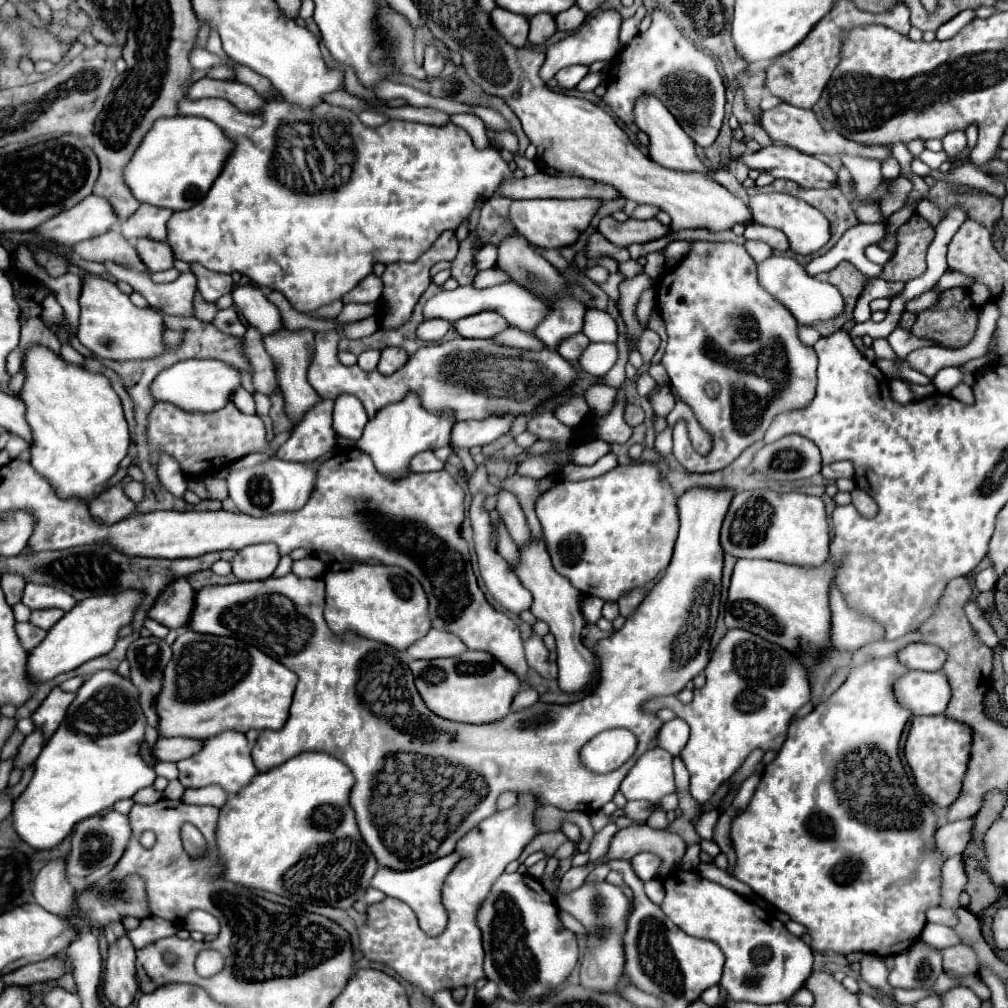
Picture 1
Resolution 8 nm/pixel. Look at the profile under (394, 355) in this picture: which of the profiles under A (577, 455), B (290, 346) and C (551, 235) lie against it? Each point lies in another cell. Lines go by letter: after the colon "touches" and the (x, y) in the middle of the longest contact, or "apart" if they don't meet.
A: apart
B: apart
C: apart

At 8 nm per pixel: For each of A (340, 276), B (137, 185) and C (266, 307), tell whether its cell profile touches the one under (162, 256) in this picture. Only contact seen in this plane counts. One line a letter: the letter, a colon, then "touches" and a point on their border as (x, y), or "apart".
A: touches (172, 249)
B: apart
C: apart

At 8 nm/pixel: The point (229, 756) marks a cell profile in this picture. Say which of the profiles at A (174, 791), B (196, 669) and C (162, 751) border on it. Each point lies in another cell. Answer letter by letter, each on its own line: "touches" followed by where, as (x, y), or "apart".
A: touches (181, 784)
B: touches (224, 731)
C: touches (193, 755)

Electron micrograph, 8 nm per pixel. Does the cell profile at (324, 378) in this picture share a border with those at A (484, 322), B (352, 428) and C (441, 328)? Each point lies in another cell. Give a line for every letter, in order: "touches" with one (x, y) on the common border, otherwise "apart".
A: touches (476, 338)
B: touches (358, 400)
C: touches (435, 342)

